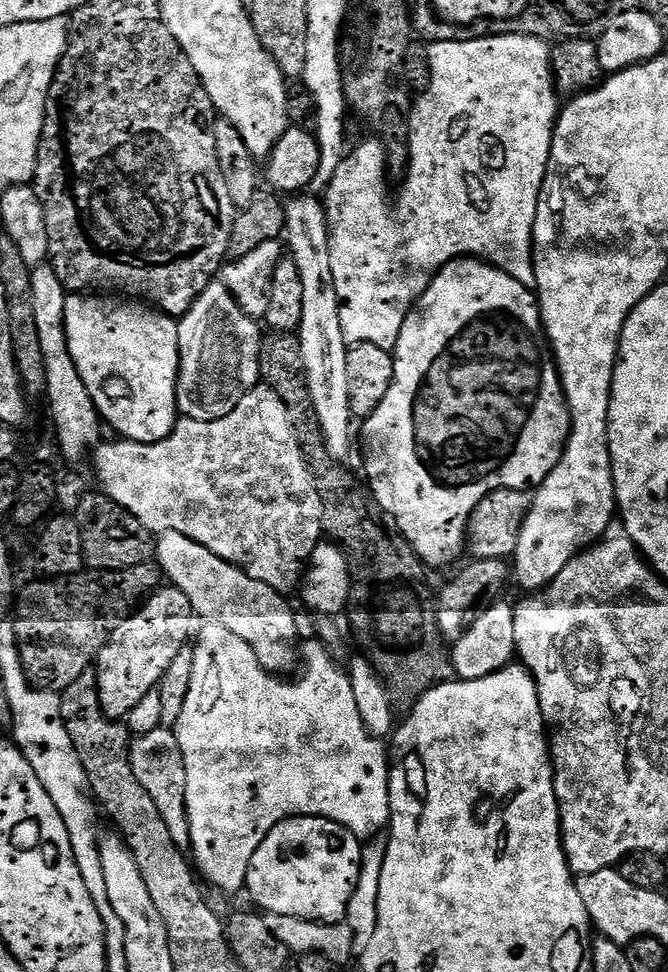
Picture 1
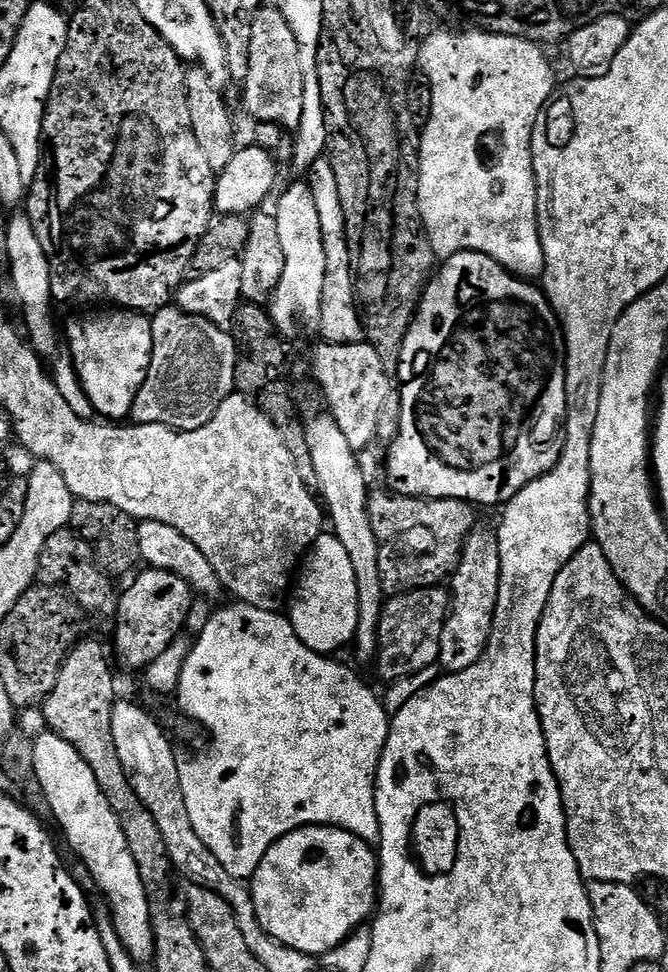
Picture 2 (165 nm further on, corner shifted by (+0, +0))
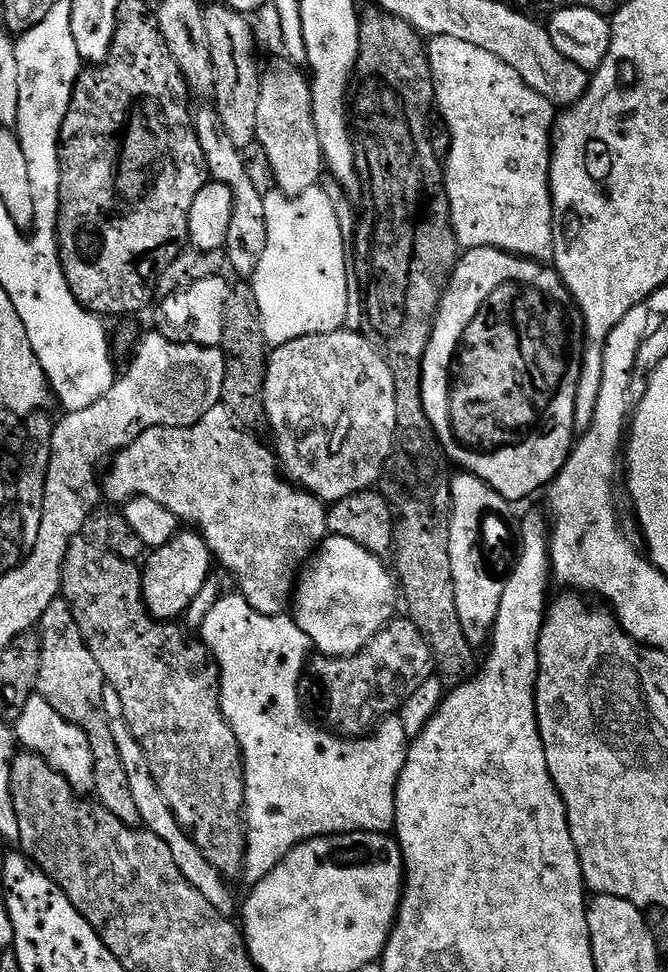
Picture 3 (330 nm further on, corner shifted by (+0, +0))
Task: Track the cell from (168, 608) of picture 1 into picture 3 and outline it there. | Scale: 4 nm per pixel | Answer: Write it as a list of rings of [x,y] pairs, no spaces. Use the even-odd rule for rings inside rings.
[[[195,530],[177,531],[174,539],[166,542],[166,546],[155,549],[143,561],[144,605],[148,607],[148,612],[161,622],[179,621],[213,568],[214,557],[200,533]]]

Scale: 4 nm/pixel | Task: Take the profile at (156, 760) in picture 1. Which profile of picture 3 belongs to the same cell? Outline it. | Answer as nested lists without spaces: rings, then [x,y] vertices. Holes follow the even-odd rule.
[[[105,687],[104,705],[110,722],[110,730],[114,734],[114,742],[118,746],[120,761],[122,766],[126,766],[126,787],[128,787],[129,794],[132,795],[133,802],[136,803],[137,814],[144,819],[143,827],[158,838],[162,838],[162,842],[166,842],[166,846],[170,846],[170,854],[174,858],[178,870],[182,870],[182,878],[186,878],[186,882],[190,882],[190,886],[194,886],[194,890],[198,890],[198,894],[202,894],[202,898],[206,898],[206,902],[210,902],[210,906],[214,906],[214,910],[218,910],[223,916],[231,917],[233,915],[232,896],[228,893],[227,886],[223,884],[225,881],[221,879],[216,869],[209,866],[204,853],[198,850],[198,846],[174,818],[166,798],[162,798],[152,777],[146,754],[140,743],[134,738],[130,726],[124,721],[122,698],[118,698],[118,694],[113,688]]]

